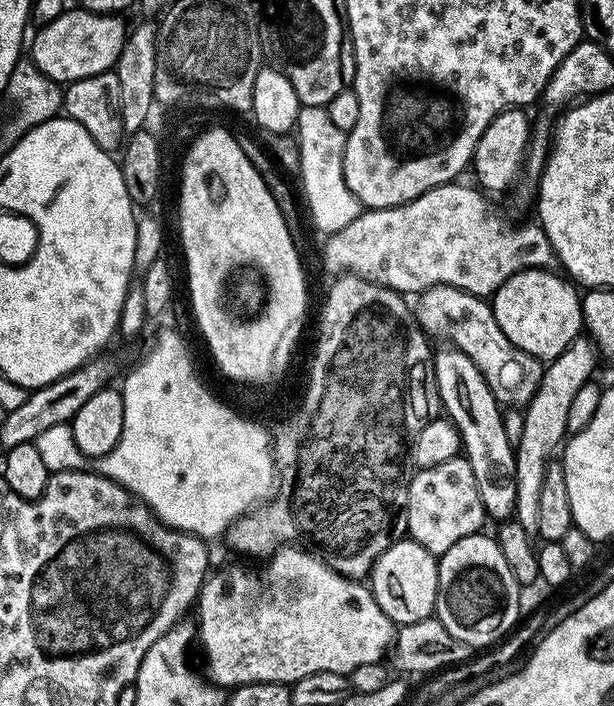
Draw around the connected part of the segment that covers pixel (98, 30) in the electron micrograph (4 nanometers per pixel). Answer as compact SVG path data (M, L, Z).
M69 7L54 22L39 25L35 29L36 37L31 37L32 53L30 59L46 78L55 80L61 86L67 86L76 80L90 78L94 74L111 72L122 54L122 46L128 39L129 25L124 25L119 15L94 14L84 7Z

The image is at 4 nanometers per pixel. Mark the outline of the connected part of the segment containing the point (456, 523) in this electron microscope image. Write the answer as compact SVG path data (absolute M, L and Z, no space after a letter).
M463 455L450 458L438 466L421 468L408 481L407 535L417 540L427 552L439 558L454 542L475 536L486 524L482 498L478 498L478 486L474 483L474 470Z

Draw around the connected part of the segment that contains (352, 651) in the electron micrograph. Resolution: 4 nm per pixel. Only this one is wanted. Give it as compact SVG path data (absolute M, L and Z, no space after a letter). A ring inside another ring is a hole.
M300 546L279 548L261 564L264 564L261 568L243 568L242 565L236 564L233 568L226 569L225 572L213 571L205 579L204 587L200 589L195 619L198 621L198 644L204 647L204 664L208 667L206 676L211 683L224 690L231 690L250 682L278 682L291 686L302 678L310 678L310 674L315 672L350 674L358 666L378 664L385 659L386 653L394 644L394 625L392 619L380 609L378 602L372 597L372 589L367 583L350 580L348 577L338 574L319 556Z

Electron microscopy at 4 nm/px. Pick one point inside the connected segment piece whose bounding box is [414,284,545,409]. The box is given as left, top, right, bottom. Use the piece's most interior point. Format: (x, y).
(465, 321)

